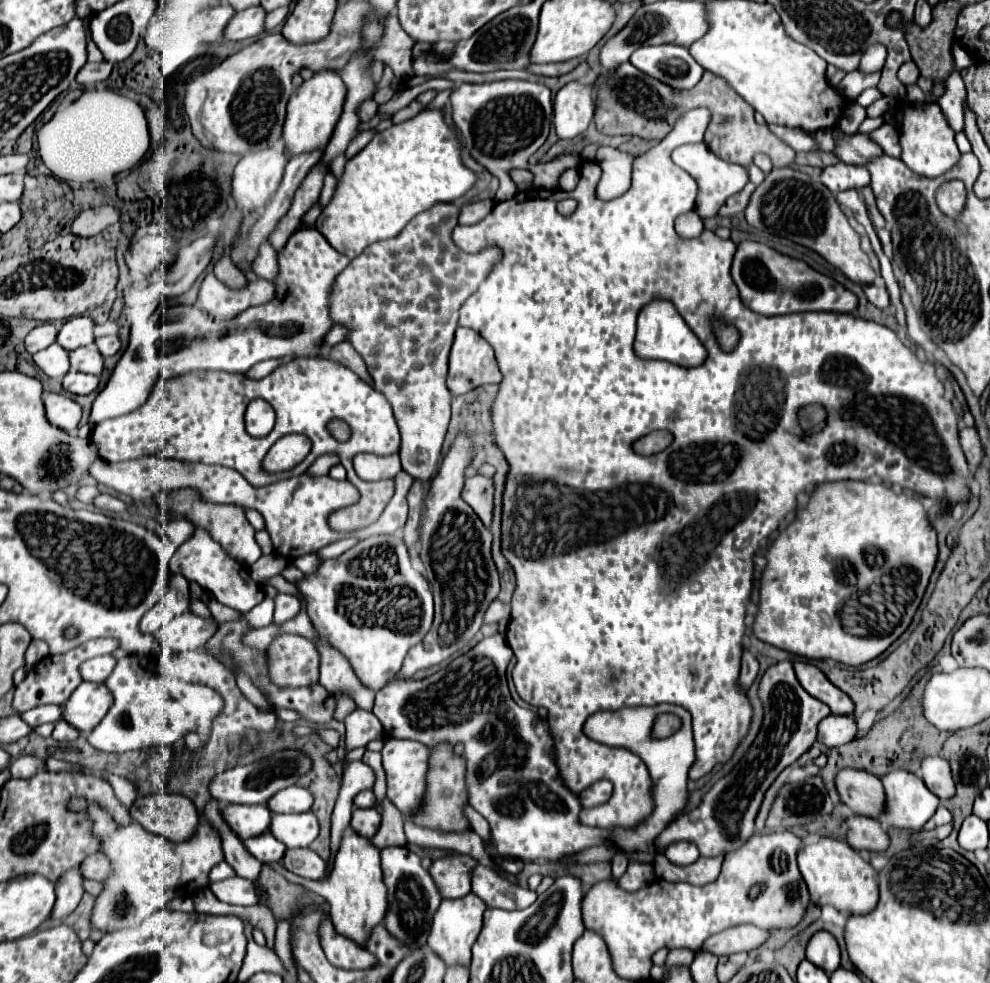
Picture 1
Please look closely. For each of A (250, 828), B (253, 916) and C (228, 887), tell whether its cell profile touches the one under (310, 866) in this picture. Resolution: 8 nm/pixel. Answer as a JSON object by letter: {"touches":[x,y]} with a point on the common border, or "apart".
{"A":"apart","B":"apart","C":"apart"}

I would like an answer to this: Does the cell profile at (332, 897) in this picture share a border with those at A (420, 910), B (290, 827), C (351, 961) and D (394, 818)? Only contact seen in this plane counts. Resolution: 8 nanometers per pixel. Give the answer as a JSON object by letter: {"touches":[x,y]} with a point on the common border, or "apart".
{"A":{"touches":[384,886]},"B":"apart","C":{"touches":[344,934]},"D":{"touches":[376,844]}}

